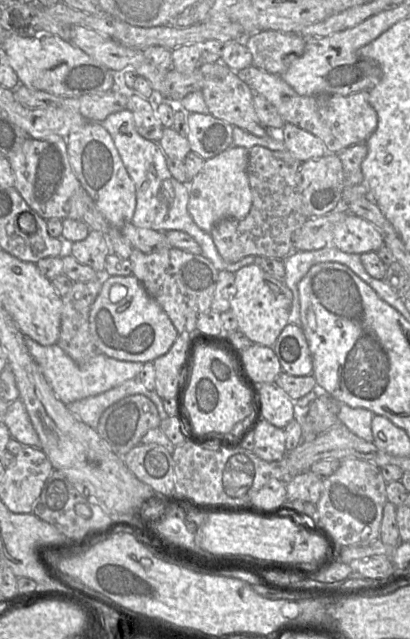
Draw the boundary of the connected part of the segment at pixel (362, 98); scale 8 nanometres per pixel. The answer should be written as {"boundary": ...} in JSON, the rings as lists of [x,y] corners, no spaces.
{"boundary":[[[253,65],[239,71],[238,75],[254,94],[264,96],[286,123],[291,123],[321,139],[327,153],[338,154],[347,147],[365,142],[376,128],[377,114],[369,102],[367,91],[349,95],[301,96],[280,75],[262,71]]]}

